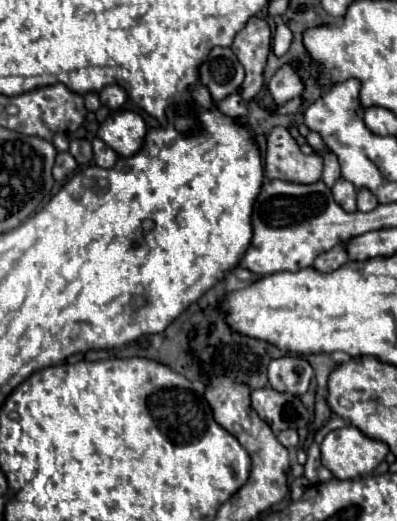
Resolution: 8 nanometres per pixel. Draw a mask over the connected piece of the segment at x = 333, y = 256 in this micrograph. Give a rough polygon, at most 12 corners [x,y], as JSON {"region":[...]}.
{"region":[[338,245],[318,255],[312,267],[330,273],[348,261],[346,247]]}

